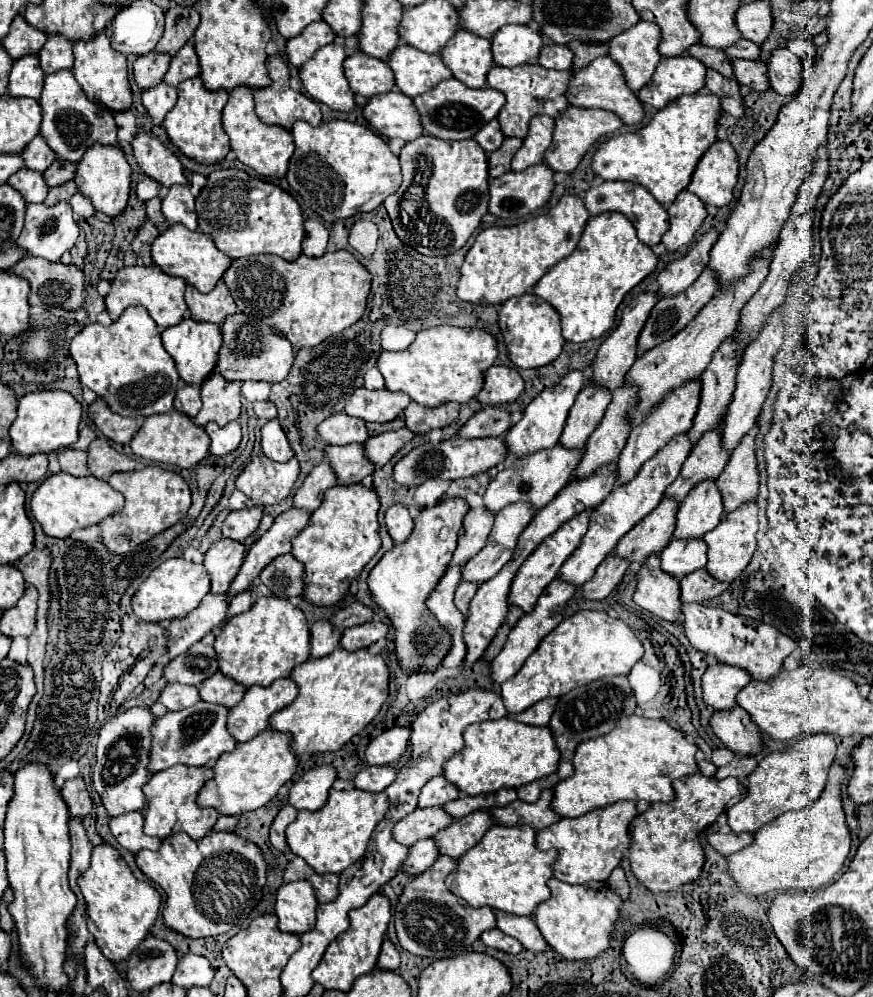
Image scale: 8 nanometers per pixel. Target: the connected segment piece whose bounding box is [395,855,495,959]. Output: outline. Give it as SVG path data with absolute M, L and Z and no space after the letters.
M441 855L435 865L423 875L417 875L405 885L397 905L395 905L395 929L403 949L413 955L423 955L431 959L445 959L453 955L463 955L475 939L487 929L495 929L495 915L489 907L473 909L461 897L455 897L445 887L445 877L457 867L457 859Z

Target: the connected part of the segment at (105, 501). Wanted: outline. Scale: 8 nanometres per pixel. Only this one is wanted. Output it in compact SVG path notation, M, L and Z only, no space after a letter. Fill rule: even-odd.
M57 473L57 475L47 477L39 485L39 489L33 493L33 497L31 497L31 513L41 523L43 531L47 535L65 539L75 529L97 525L103 519L107 519L109 515L119 513L119 509L123 509L123 503L125 503L125 497L119 491L115 491L103 479L97 479L93 475L77 479L77 477L69 475L69 473Z

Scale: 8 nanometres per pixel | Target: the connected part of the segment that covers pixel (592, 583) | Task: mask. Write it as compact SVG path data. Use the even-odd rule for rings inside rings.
M609 555L595 571L593 579L589 579L581 589L583 589L583 597L585 599L593 599L593 601L601 601L605 599L623 579L625 569L629 567L627 561L617 559L613 555Z

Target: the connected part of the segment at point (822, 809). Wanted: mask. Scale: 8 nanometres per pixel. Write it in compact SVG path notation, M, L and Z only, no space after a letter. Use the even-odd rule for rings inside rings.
M833 765L827 789L815 805L779 815L755 833L753 845L727 857L729 873L743 893L759 895L785 889L821 889L833 879L833 875L843 867L851 847L841 803L841 785L845 775L845 767Z

